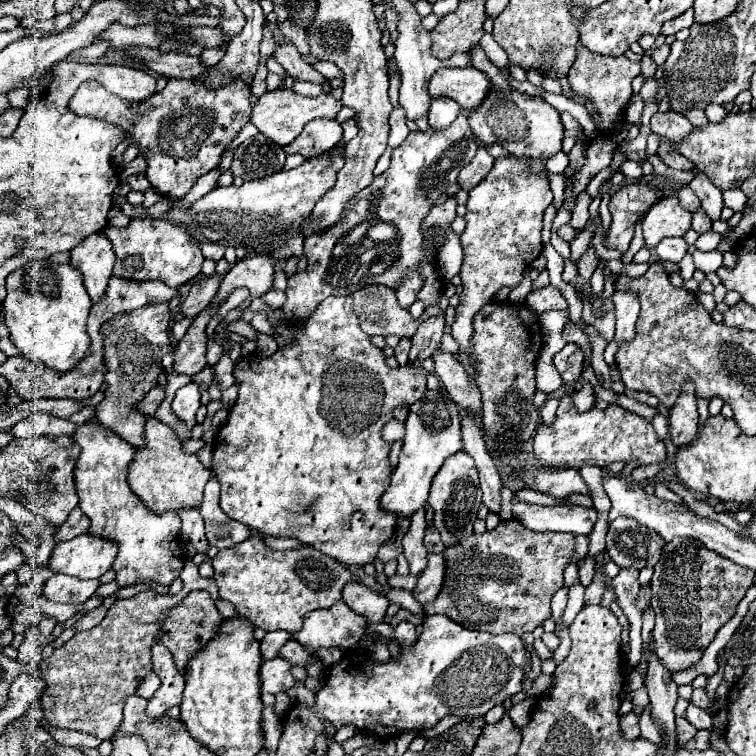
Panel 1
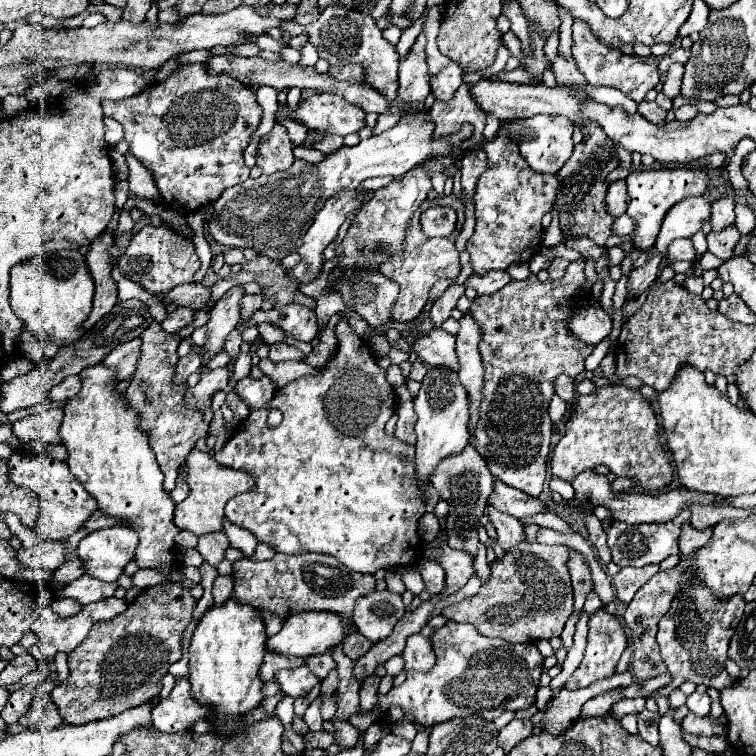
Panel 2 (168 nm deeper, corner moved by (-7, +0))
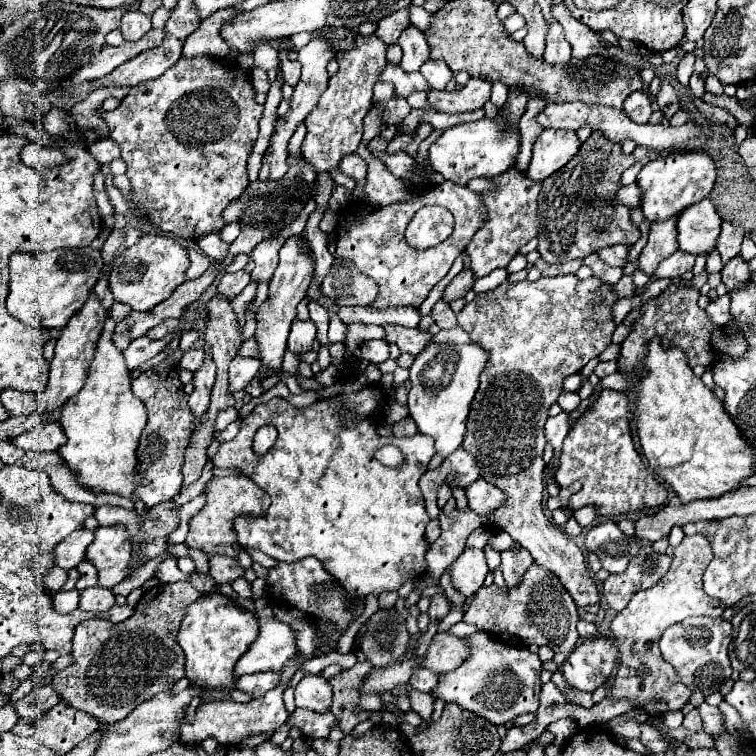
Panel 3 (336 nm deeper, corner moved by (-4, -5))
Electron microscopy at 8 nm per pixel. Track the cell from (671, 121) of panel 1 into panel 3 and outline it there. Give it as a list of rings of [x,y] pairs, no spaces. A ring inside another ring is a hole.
[[[636,91],[630,97],[626,97],[624,111],[626,111],[626,115],[632,121],[636,121],[636,123],[648,123],[648,117],[652,115],[652,107],[650,105],[652,105],[652,101],[644,93]]]

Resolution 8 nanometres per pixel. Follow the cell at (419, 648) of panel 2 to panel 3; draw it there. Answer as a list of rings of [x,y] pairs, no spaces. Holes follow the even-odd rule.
[[[416,669],[410,681],[410,687],[420,693],[430,693],[436,687],[436,683],[438,683],[438,677],[434,673],[428,673],[426,669]]]

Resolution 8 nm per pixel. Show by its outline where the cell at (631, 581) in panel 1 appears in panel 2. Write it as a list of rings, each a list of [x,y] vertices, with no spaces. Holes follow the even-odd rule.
[[[649,564],[643,568],[621,568],[619,574],[613,576],[613,586],[617,592],[617,598],[625,604],[631,602],[631,598],[635,596],[635,592],[653,576],[657,574],[659,566],[657,564]]]

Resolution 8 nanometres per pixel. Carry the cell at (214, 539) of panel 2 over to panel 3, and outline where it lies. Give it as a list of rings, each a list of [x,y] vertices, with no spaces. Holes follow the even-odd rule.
[[[210,557],[210,575],[218,585],[230,585],[234,579],[244,575],[244,567],[230,557]]]

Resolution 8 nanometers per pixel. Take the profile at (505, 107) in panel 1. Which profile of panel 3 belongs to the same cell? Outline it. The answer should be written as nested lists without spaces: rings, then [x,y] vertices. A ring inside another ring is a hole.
[[[544,129],[534,143],[534,155],[528,167],[528,179],[544,181],[554,171],[562,169],[580,149],[580,139],[574,131]]]

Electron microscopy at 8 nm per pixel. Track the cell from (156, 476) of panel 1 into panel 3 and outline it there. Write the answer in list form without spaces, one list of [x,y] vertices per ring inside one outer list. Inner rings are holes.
[[[240,475],[240,477],[214,477],[206,485],[204,493],[208,497],[208,503],[202,507],[200,513],[196,513],[190,519],[190,531],[186,537],[186,545],[190,549],[200,549],[206,555],[236,557],[240,551],[240,545],[238,545],[236,533],[234,533],[234,519],[240,515],[262,517],[268,511],[270,497],[268,497],[268,493],[264,493],[264,489],[258,489],[258,485],[244,475]]]

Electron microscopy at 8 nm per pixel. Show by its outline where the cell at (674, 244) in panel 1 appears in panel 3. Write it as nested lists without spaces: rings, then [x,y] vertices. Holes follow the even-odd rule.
[[[678,249],[676,253],[672,253],[670,257],[666,257],[664,261],[660,261],[658,269],[654,271],[656,279],[674,279],[674,277],[682,277],[686,271],[692,271],[696,261],[696,255],[692,253],[684,253],[682,249]]]

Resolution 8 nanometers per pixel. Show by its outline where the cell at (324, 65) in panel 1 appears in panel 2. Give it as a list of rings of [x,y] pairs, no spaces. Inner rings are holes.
[[[307,43],[301,50],[301,59],[299,64],[301,66],[315,66],[318,60],[317,49],[311,44]]]

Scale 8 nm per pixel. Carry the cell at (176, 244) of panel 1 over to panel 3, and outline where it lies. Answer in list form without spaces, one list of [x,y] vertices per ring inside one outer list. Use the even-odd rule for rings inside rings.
[[[142,235],[136,245],[124,249],[112,261],[108,287],[118,303],[126,303],[134,311],[150,311],[160,301],[168,299],[180,283],[186,281],[188,265],[188,251],[180,245],[180,241],[166,235]]]

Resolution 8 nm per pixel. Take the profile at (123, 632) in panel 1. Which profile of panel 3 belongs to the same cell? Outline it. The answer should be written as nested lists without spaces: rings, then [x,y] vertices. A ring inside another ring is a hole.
[[[186,581],[160,583],[142,595],[128,621],[82,621],[72,639],[74,663],[52,679],[62,701],[74,705],[74,709],[90,713],[100,723],[118,723],[156,693],[170,691],[174,683],[184,677],[186,661],[176,635],[186,607],[200,595],[202,593]]]

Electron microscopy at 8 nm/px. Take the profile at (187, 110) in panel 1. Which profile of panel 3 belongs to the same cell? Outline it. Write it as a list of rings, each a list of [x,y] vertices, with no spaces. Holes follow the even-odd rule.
[[[198,55],[198,57],[192,57],[192,59],[180,57],[178,63],[172,65],[162,77],[152,79],[152,81],[144,81],[144,83],[132,87],[130,93],[120,101],[118,109],[104,111],[102,113],[104,121],[108,123],[108,127],[112,131],[110,137],[120,145],[122,159],[128,165],[126,177],[132,183],[130,209],[136,211],[136,215],[142,217],[144,221],[148,221],[150,225],[154,225],[154,227],[158,227],[158,229],[162,229],[166,233],[174,233],[176,237],[182,237],[182,239],[194,239],[196,241],[196,239],[206,237],[210,233],[220,233],[224,229],[224,225],[226,225],[226,221],[222,217],[222,211],[228,207],[230,201],[238,199],[242,195],[242,191],[250,185],[250,181],[248,181],[248,169],[246,169],[246,159],[252,153],[252,147],[256,143],[256,137],[258,137],[258,121],[262,117],[262,111],[264,111],[264,107],[256,103],[256,89],[252,87],[250,73],[242,71],[238,65],[236,65],[236,69],[234,67],[228,67],[222,59],[208,57],[208,55]]]

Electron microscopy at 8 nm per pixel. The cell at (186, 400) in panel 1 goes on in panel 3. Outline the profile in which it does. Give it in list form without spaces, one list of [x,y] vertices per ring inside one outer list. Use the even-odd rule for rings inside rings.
[[[234,357],[230,361],[230,391],[240,391],[244,387],[244,381],[250,381],[256,373],[256,369],[260,369],[260,361],[256,361],[254,357]]]

